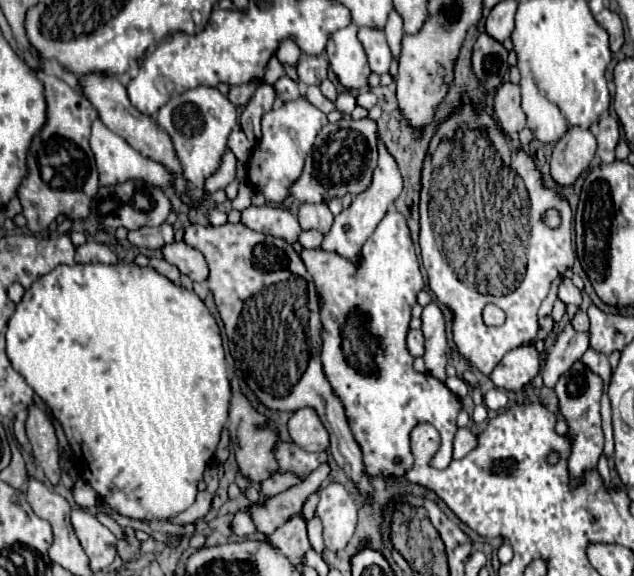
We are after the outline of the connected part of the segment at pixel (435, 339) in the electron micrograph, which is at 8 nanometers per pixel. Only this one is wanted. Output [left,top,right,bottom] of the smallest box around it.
[422,303,446,381]

